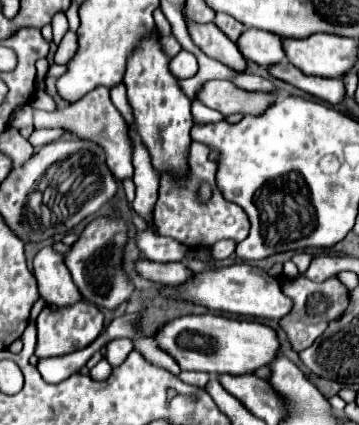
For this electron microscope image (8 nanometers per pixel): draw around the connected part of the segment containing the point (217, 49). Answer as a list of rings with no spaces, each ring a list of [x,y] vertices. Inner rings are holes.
[[[192,24],[188,26],[194,44],[210,58],[230,66],[236,72],[246,72],[248,62],[238,52],[238,46],[218,30],[216,24]]]

